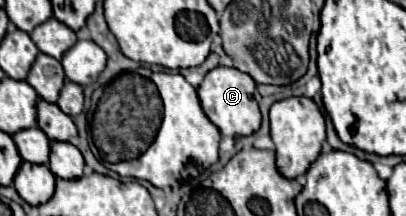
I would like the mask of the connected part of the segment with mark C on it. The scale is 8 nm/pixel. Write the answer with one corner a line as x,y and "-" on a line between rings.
215,66
213,70
209,70
197,88
203,112
221,130
223,136
249,136
255,130
259,130
261,112
253,98
253,92
255,92
253,78
245,72
239,72
237,68
227,66

